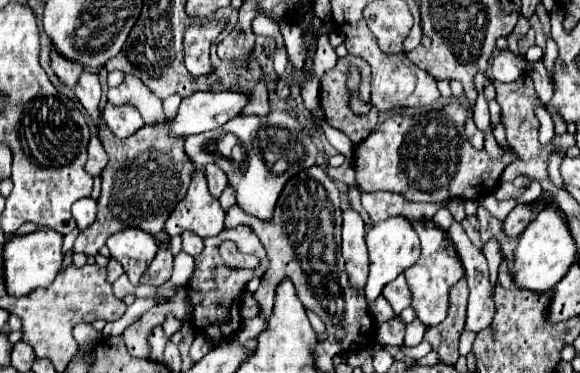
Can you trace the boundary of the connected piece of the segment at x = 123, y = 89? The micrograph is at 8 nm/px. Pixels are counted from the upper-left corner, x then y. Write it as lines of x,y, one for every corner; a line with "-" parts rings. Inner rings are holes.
126,75
122,85
108,89
108,103
136,107
142,113
146,125
156,125
166,121
162,111
162,101
134,75

